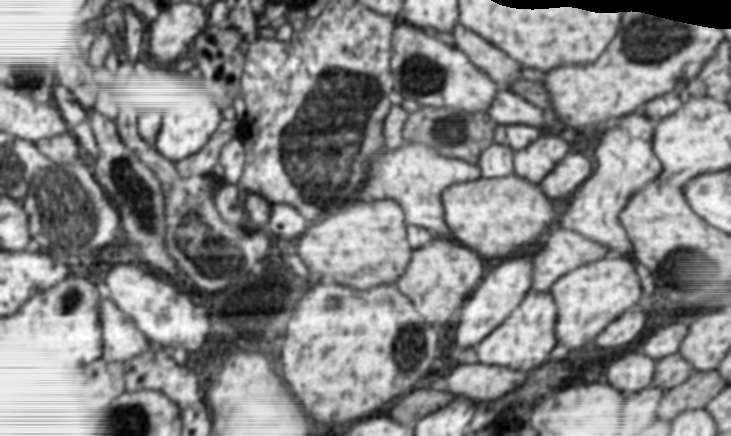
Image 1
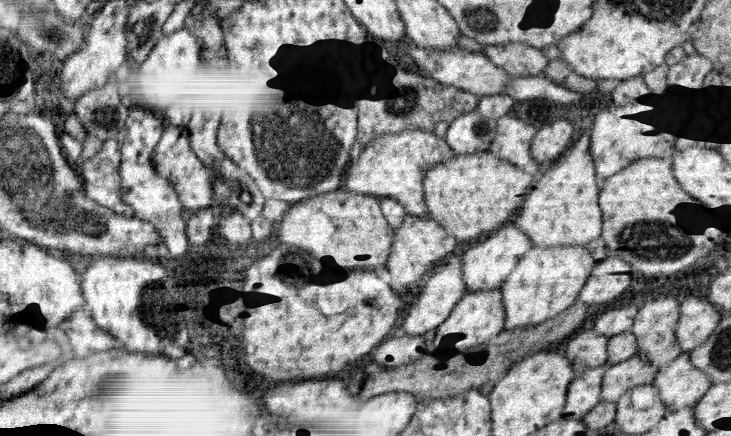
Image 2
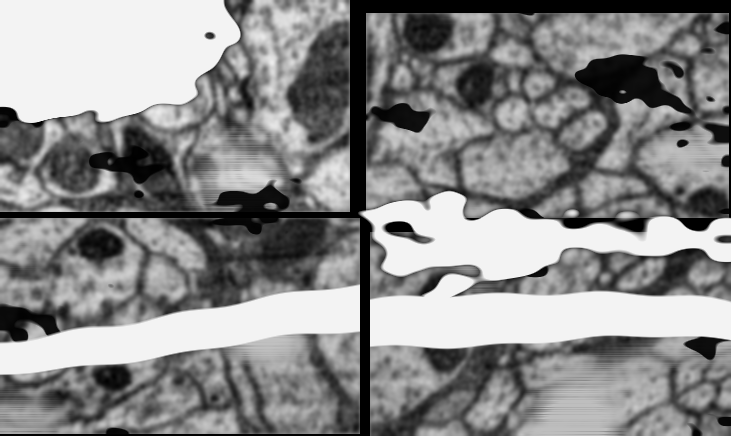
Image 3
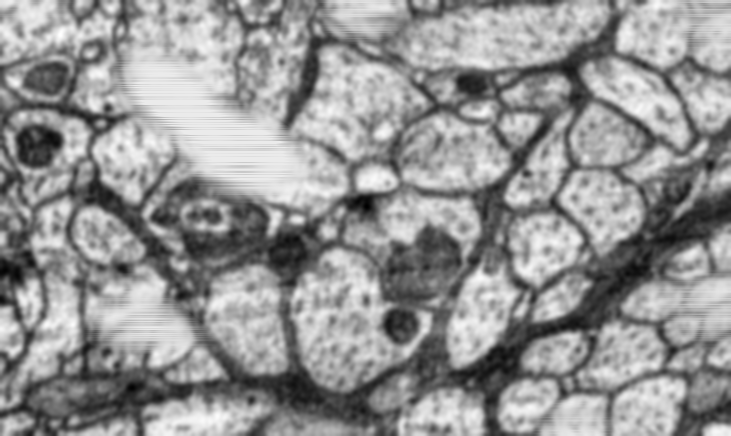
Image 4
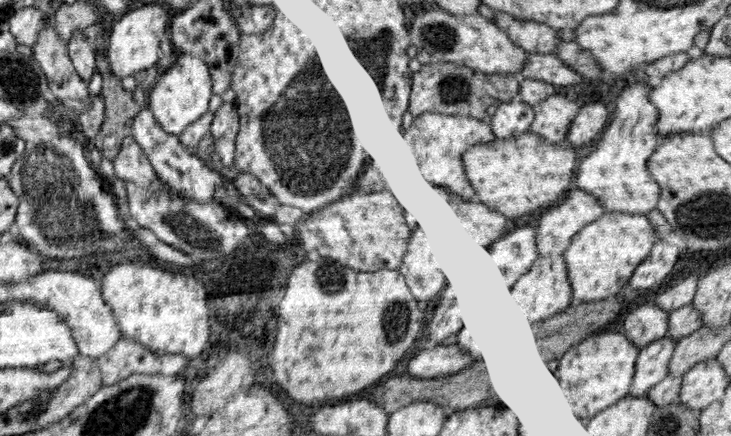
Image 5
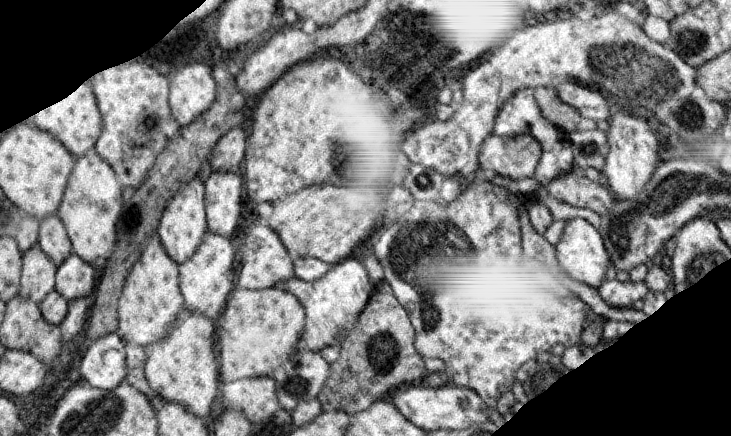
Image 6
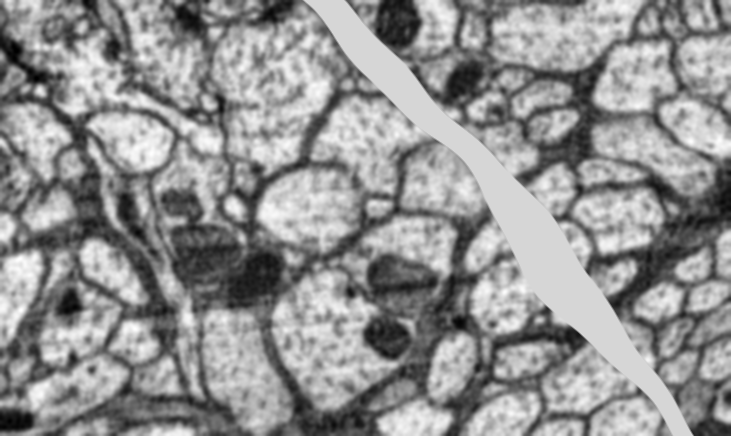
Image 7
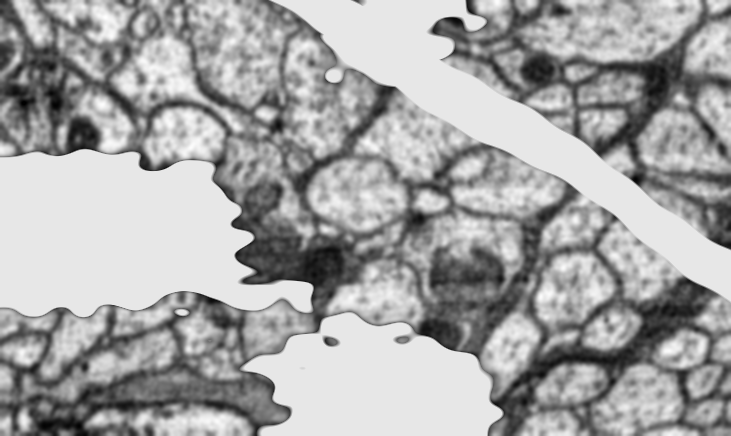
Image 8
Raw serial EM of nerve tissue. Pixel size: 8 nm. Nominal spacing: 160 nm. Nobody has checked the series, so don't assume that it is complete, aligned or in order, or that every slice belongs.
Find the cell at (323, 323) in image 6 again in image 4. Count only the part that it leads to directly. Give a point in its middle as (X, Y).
(358, 106)

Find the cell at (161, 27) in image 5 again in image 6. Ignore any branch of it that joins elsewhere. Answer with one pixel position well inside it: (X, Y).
(629, 166)

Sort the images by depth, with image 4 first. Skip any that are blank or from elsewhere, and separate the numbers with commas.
4, 8, 7, 3, 1, 5, 2, 6

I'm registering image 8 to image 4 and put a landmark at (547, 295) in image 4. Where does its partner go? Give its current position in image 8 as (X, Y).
(582, 324)

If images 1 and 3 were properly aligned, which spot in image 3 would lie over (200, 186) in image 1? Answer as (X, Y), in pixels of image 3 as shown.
(213, 144)

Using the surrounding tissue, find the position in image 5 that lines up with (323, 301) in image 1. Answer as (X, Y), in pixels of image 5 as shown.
(318, 277)

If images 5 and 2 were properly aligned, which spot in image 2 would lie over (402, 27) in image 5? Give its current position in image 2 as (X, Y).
(355, 36)

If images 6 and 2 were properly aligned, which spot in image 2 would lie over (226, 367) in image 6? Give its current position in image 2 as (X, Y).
(528, 194)

